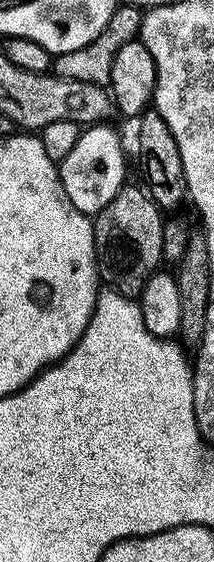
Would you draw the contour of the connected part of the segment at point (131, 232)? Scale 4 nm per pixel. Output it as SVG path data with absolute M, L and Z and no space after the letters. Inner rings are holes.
M133 183L125 188L107 203L102 213L96 214L93 230L95 231L95 247L97 248L97 269L101 272L101 280L116 293L122 293L130 299L140 298L148 281L162 268L164 255L164 227L166 218L162 210L158 209L152 197L144 188L136 189Z

